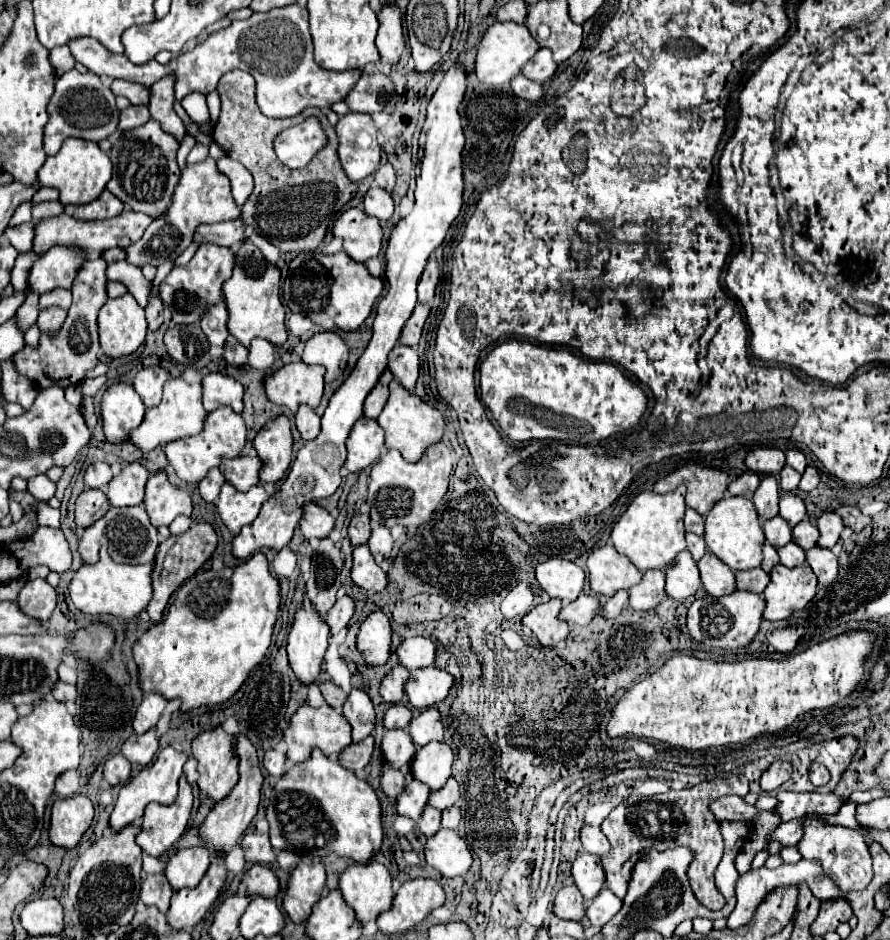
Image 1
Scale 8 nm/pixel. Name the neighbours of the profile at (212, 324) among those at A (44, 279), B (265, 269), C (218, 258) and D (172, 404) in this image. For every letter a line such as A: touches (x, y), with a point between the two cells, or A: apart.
A: apart
B: touches (227, 317)
C: touches (207, 309)
D: apart

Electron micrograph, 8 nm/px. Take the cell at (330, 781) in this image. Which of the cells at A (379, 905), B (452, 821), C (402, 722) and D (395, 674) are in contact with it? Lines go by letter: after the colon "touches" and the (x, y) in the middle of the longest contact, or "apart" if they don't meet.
A: touches (362, 863)
B: apart
C: apart
D: apart

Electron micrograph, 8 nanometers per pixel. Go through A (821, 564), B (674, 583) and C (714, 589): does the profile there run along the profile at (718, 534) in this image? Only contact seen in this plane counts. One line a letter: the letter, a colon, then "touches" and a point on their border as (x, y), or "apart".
A: apart
B: apart
C: touches (721, 559)

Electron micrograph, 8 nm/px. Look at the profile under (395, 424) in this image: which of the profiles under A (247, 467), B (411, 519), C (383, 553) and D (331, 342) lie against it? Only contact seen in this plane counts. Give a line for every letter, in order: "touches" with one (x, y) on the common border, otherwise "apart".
A: apart
B: touches (416, 460)
C: apart
D: apart

